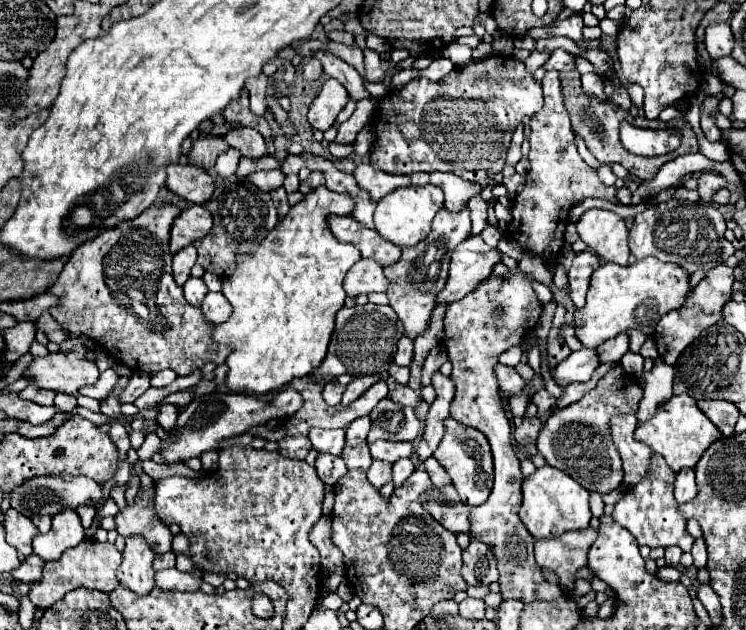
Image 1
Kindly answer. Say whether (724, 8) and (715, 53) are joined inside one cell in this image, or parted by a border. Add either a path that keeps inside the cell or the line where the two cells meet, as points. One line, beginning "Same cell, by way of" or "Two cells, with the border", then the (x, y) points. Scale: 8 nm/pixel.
Two cells, with the border (703, 41), (705, 39), (705, 30), (710, 25), (716, 23), (729, 22)

